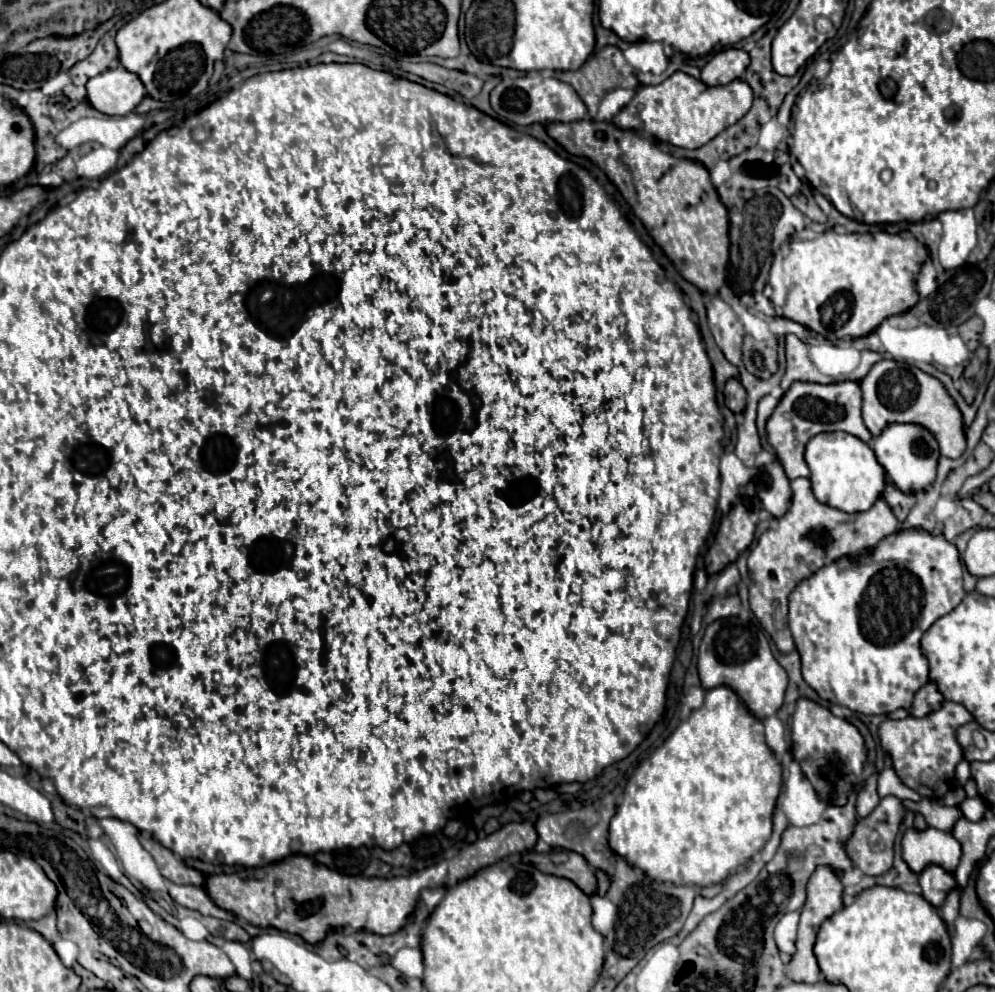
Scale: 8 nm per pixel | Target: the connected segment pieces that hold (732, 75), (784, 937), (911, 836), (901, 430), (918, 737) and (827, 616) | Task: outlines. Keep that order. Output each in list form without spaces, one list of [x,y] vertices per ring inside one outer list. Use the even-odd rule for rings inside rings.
[[[726,48],[726,50],[718,52],[700,70],[700,82],[704,82],[706,86],[724,86],[728,82],[742,78],[748,64],[750,64],[750,56],[744,50]]]
[[[788,912],[782,916],[782,920],[778,922],[774,936],[776,936],[776,946],[780,952],[792,954],[796,950],[794,942],[796,942],[796,928],[798,928],[798,920],[800,920],[800,912]]]
[[[928,828],[926,832],[908,830],[902,840],[902,856],[916,874],[928,864],[940,864],[954,872],[960,860],[960,844],[952,834],[936,828]]]
[[[890,424],[878,438],[874,438],[874,452],[894,486],[904,494],[916,494],[926,490],[936,478],[938,466],[938,444],[934,436],[918,424]]]
[[[944,702],[938,712],[932,712],[924,718],[904,718],[904,720],[884,720],[878,726],[880,746],[886,756],[892,760],[892,768],[898,778],[920,796],[936,800],[942,798],[952,782],[954,768],[962,760],[962,748],[956,742],[956,728],[972,720],[972,714],[964,710],[964,706],[956,702]]]
[[[908,530],[908,532],[896,532],[888,538],[884,538],[880,544],[878,544],[878,550],[874,552],[876,554],[876,562],[866,562],[866,564],[856,564],[856,562],[850,562],[850,560],[838,560],[834,564],[828,564],[824,568],[820,568],[818,572],[814,572],[810,578],[802,580],[794,592],[790,594],[790,612],[788,612],[788,624],[790,624],[790,630],[792,630],[792,638],[796,642],[796,648],[800,652],[800,660],[802,660],[802,676],[804,680],[826,700],[832,702],[832,694],[836,698],[836,702],[840,706],[846,706],[854,712],[860,712],[860,714],[888,714],[892,710],[898,710],[898,708],[910,708],[912,704],[912,698],[916,694],[918,688],[922,688],[926,682],[928,682],[928,660],[924,658],[924,652],[920,648],[920,640],[922,640],[922,634],[932,626],[932,622],[936,622],[936,618],[942,618],[944,614],[952,612],[960,602],[962,598],[966,596],[964,594],[964,588],[962,588],[962,564],[960,564],[960,556],[958,556],[958,550],[954,544],[946,542],[944,536],[932,536],[928,532],[920,532],[920,530]]]

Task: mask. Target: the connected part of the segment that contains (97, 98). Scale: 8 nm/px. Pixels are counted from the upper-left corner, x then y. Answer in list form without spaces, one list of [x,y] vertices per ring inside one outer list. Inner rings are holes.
[[[122,66],[90,78],[86,90],[92,108],[108,116],[124,116],[132,112],[146,96],[140,78]]]

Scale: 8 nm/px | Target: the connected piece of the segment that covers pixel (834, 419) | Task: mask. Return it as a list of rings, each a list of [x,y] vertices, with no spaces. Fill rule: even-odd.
[[[794,382],[766,422],[768,438],[812,438],[820,432],[834,430],[844,430],[848,434],[858,436],[864,442],[872,440],[872,434],[868,432],[862,420],[862,390],[856,382]]]

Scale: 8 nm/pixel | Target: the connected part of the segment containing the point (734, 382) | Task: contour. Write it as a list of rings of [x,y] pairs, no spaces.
[[[730,378],[724,386],[724,396],[726,396],[726,406],[732,412],[742,412],[746,406],[746,390],[740,384],[738,378]]]

